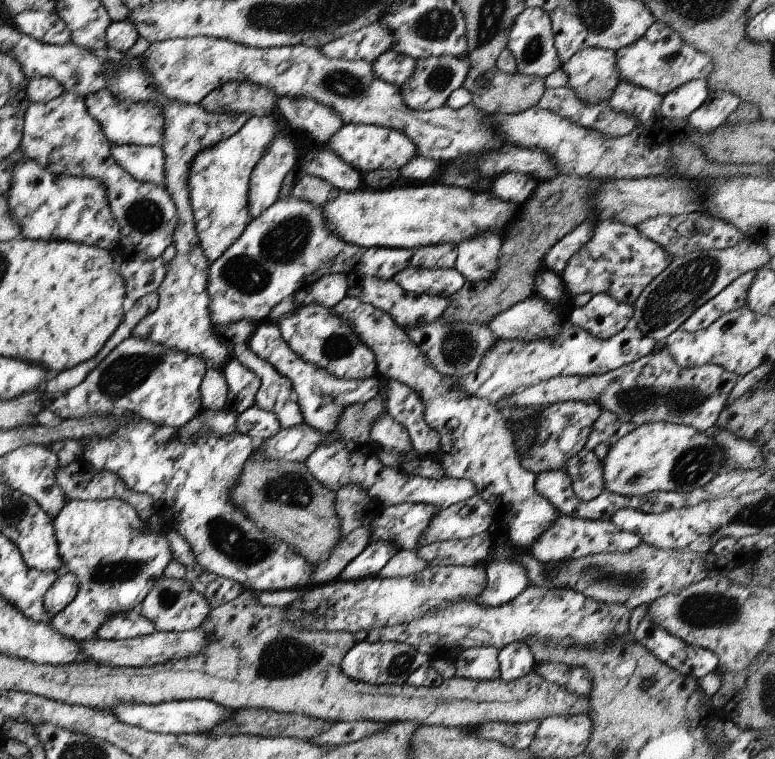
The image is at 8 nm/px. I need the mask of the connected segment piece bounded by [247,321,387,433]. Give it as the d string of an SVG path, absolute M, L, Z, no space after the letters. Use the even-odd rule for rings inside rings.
M259 322L247 341L253 354L268 362L281 376L289 379L295 402L298 404L302 422L322 433L336 428L339 415L349 405L368 401L373 397L381 397L384 402L386 393L384 386L387 378L375 375L368 379L340 379L329 374L325 369L317 368L313 363L303 360L294 353L281 338L276 324Z

